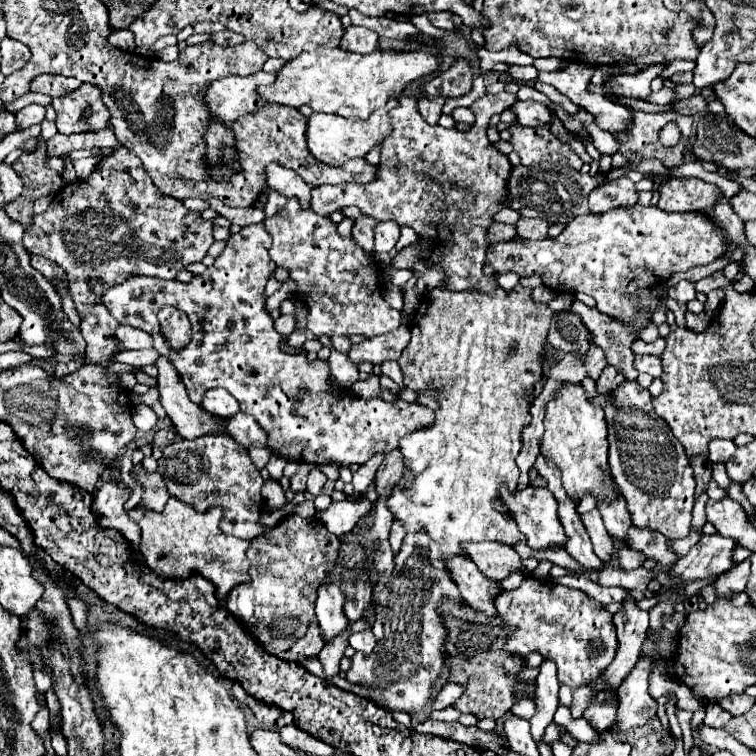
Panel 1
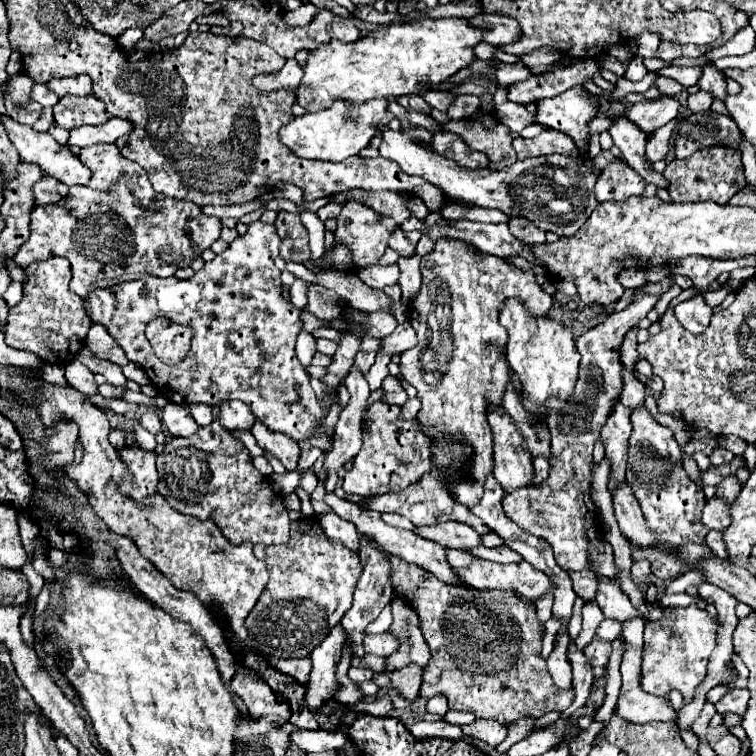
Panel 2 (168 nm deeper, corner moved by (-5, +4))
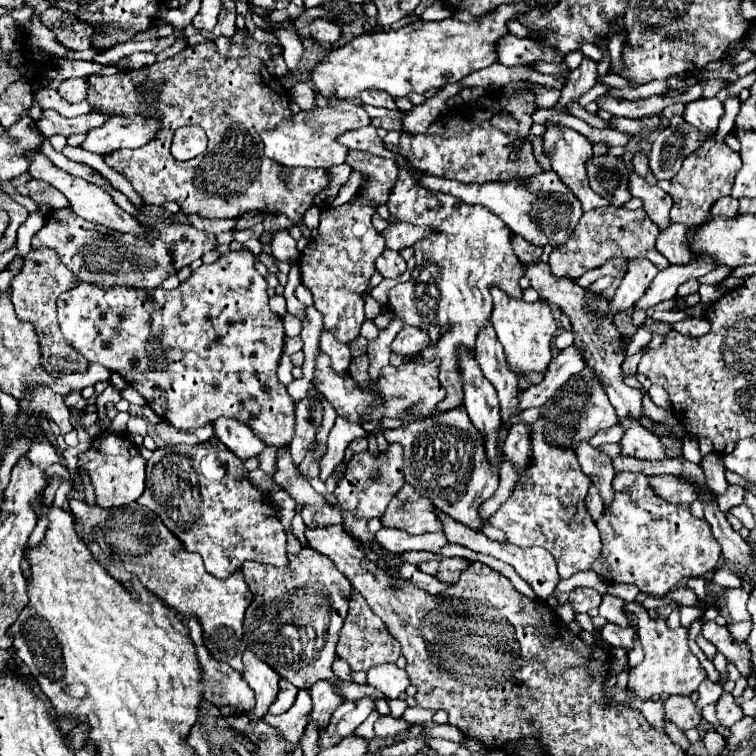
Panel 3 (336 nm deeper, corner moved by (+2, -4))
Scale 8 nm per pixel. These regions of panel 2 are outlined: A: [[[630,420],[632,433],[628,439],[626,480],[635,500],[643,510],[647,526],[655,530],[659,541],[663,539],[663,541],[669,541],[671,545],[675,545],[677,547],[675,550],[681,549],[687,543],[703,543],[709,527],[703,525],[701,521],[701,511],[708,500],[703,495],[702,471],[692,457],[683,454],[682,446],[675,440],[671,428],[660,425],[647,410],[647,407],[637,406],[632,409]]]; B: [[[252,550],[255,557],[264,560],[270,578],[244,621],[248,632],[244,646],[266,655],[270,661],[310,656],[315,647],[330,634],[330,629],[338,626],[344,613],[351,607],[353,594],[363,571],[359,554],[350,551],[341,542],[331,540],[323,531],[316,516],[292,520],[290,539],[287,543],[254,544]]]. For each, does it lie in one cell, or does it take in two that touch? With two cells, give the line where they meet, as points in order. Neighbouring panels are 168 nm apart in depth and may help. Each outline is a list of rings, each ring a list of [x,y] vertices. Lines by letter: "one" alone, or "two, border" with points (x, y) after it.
A: two, border (683, 454), (680, 459), (684, 472), (701, 489)
B: one

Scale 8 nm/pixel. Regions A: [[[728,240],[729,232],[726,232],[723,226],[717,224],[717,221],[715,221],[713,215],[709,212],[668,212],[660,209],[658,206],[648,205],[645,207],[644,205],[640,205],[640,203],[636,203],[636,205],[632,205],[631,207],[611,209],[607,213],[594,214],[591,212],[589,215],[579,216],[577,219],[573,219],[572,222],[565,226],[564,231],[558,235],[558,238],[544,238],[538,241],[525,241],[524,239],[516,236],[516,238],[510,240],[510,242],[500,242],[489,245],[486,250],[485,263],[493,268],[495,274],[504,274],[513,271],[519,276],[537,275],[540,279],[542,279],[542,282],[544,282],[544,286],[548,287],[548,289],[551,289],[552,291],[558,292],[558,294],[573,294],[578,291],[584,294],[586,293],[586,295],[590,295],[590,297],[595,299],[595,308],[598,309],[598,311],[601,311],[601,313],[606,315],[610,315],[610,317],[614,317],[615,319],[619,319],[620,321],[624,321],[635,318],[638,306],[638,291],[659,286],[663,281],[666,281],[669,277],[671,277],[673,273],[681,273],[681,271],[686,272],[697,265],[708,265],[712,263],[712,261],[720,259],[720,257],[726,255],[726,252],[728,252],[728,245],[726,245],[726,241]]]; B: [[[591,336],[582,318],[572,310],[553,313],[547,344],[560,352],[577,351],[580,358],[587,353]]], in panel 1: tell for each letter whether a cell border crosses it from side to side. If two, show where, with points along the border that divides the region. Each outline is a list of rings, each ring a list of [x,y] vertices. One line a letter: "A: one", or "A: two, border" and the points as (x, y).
A: one
B: one

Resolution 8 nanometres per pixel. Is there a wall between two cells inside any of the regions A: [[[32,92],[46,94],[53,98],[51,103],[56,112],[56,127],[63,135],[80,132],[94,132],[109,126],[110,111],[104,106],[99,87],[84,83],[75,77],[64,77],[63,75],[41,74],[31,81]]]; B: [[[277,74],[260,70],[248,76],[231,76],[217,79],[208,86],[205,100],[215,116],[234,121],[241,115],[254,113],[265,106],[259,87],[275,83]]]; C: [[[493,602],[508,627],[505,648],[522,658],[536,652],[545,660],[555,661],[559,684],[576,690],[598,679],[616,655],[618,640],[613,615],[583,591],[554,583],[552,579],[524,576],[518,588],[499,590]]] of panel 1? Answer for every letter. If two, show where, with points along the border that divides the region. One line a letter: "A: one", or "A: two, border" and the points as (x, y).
A: two, border (83, 84), (61, 97), (53, 98)
B: one
C: one

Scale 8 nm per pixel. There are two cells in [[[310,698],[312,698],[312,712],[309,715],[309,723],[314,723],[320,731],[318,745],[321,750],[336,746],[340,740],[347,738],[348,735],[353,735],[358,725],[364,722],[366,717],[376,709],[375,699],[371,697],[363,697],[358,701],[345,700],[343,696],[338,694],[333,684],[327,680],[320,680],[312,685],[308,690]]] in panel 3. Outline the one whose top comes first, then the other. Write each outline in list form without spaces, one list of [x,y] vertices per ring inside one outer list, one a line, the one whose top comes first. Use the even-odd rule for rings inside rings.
[[[320,680],[312,685],[308,690],[310,698],[312,698],[312,712],[309,715],[309,723],[314,723],[318,727],[318,731],[328,727],[329,720],[333,711],[336,710],[345,698],[338,694],[333,684],[327,680]]]
[[[363,697],[358,701],[345,700],[333,711],[328,727],[319,734],[318,745],[321,750],[336,746],[340,740],[353,735],[358,725],[376,709],[375,699]]]

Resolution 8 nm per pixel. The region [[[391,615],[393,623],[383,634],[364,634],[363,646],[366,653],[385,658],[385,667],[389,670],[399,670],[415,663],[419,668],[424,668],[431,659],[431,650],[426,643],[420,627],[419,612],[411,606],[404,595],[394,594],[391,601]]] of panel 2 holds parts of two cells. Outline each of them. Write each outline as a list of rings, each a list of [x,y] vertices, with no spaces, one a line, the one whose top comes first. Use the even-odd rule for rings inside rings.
[[[401,594],[392,596],[390,606],[393,623],[388,631],[398,638],[398,650],[385,658],[385,667],[399,670],[415,663],[424,668],[431,659],[431,650],[420,627],[419,612]]]
[[[389,631],[377,635],[364,634],[363,646],[366,653],[387,658],[398,650],[398,638]]]

